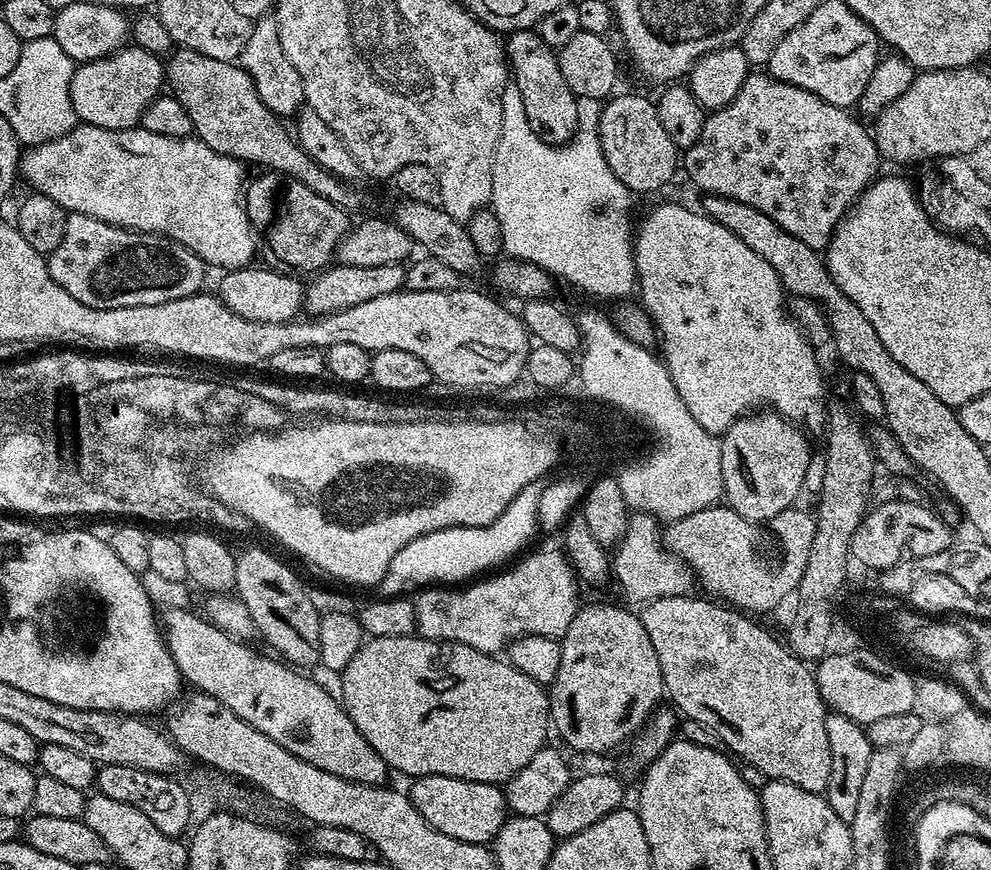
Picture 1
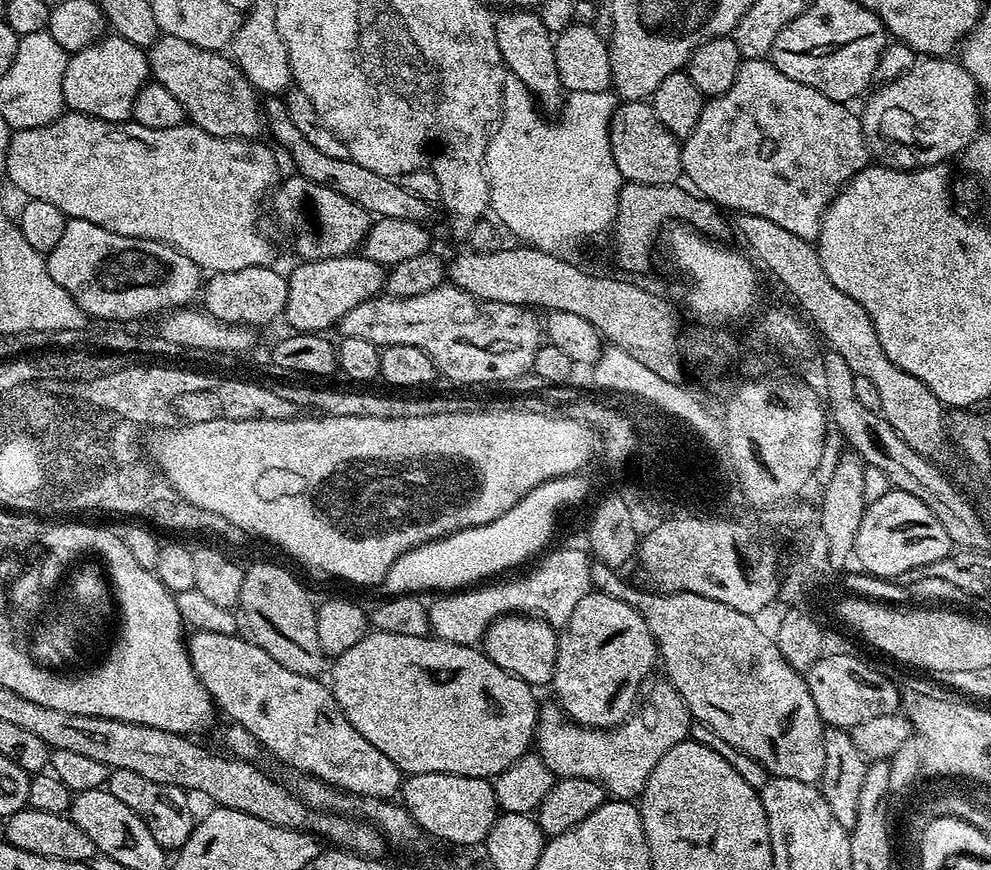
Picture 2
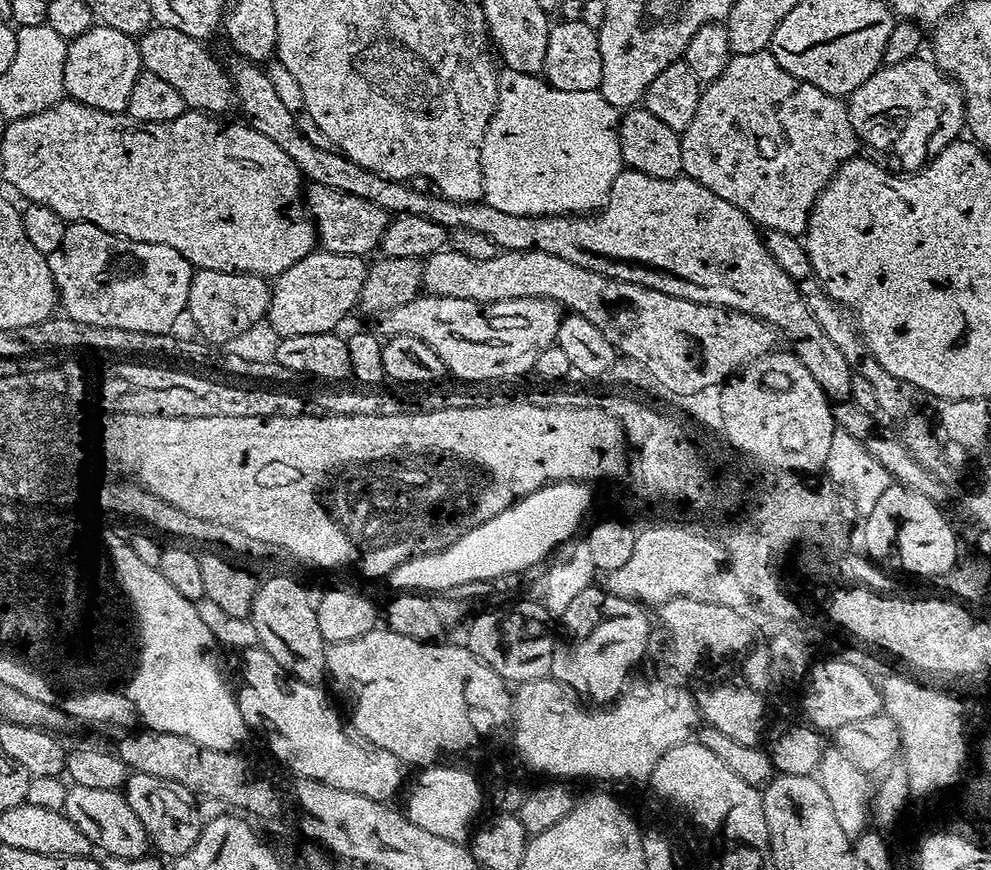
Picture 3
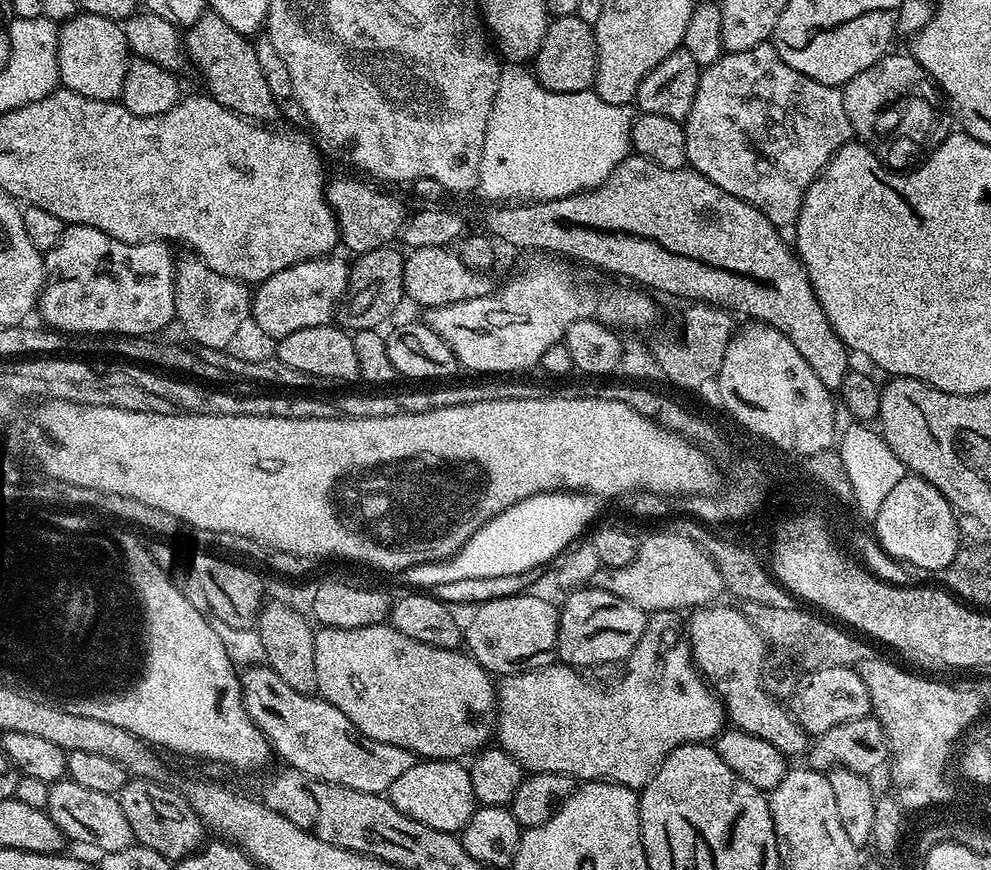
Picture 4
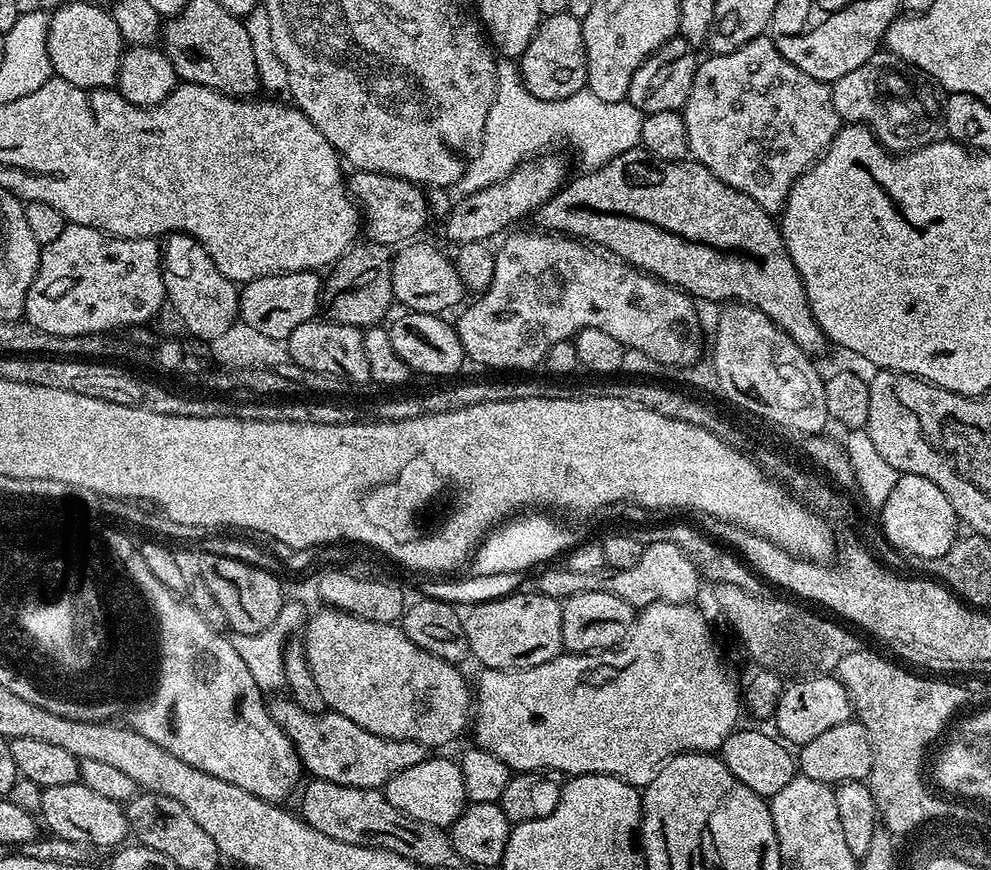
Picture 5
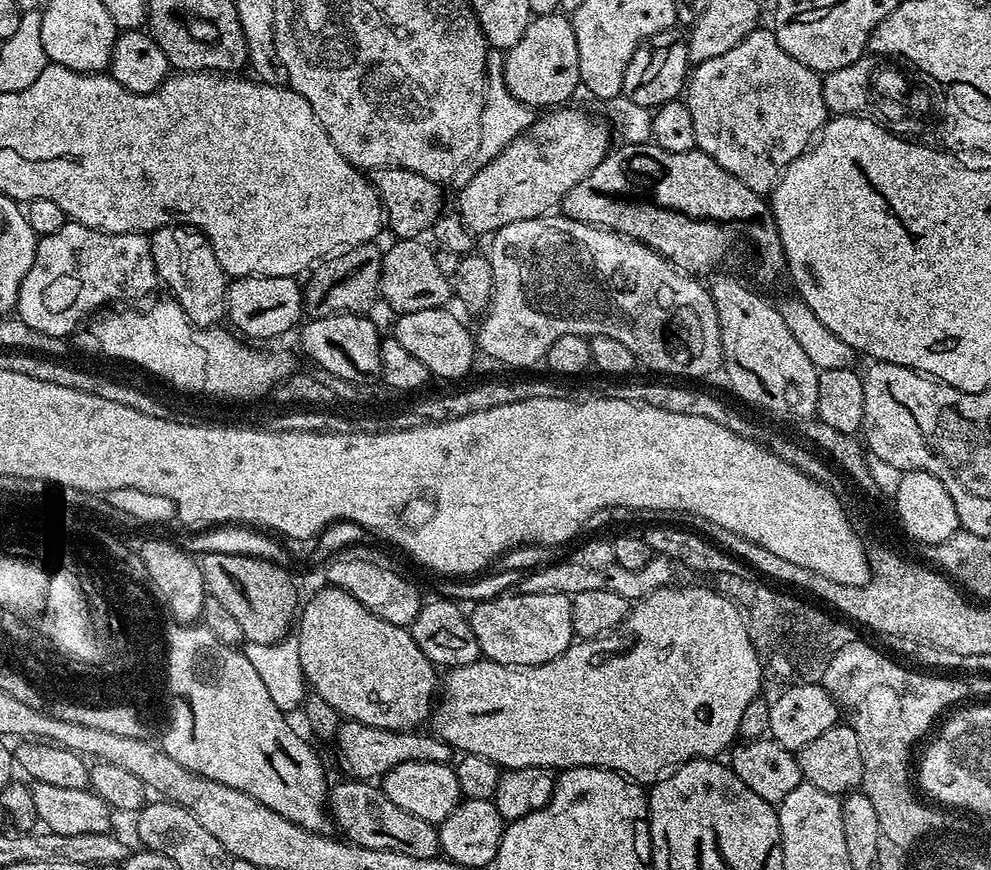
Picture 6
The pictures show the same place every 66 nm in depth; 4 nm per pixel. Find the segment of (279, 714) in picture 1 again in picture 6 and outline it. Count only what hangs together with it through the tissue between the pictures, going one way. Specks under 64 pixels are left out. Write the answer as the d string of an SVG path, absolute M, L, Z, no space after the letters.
M344 720L336 733L334 747L340 751L340 760L348 767L349 777L372 782L385 776L391 768L400 766L402 762L449 763L454 756L452 745L439 740L434 734L425 732L424 730L395 732L378 726L366 726L357 720Z

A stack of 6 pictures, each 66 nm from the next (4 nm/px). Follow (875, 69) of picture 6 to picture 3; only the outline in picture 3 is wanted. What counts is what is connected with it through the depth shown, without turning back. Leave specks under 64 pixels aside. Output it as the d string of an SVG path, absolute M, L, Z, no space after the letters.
M917 54L908 60L884 64L858 90L847 97L848 117L854 126L861 145L873 148L875 155L882 161L883 167L897 174L919 172L936 155L955 140L961 139L966 128L964 118L964 95L951 76L947 76L931 59Z

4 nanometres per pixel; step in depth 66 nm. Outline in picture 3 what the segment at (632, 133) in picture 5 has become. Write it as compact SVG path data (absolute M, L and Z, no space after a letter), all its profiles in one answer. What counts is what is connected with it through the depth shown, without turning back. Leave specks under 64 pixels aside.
M499 69L498 103L496 113L490 118L490 126L484 135L480 147L480 165L482 166L482 186L484 187L483 203L494 206L494 210L502 210L502 214L518 214L519 216L562 216L565 214L592 214L604 207L610 194L610 186L614 178L622 170L624 159L620 153L620 118L621 109L610 106L606 98L597 90L558 90L548 85L548 81L539 75L522 74L522 70Z

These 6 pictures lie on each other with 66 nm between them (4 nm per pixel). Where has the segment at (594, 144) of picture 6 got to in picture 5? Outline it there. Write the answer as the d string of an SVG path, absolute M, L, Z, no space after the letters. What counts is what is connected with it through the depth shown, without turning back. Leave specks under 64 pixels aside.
M541 154L525 160L510 175L494 182L489 188L483 188L481 192L469 196L461 195L453 203L452 211L446 217L448 225L444 228L445 234L453 240L453 245L491 241L491 236L499 237L505 230L516 226L511 224L516 224L523 216L528 216L531 212L533 215L539 210L566 183L564 164L552 155L556 154Z

